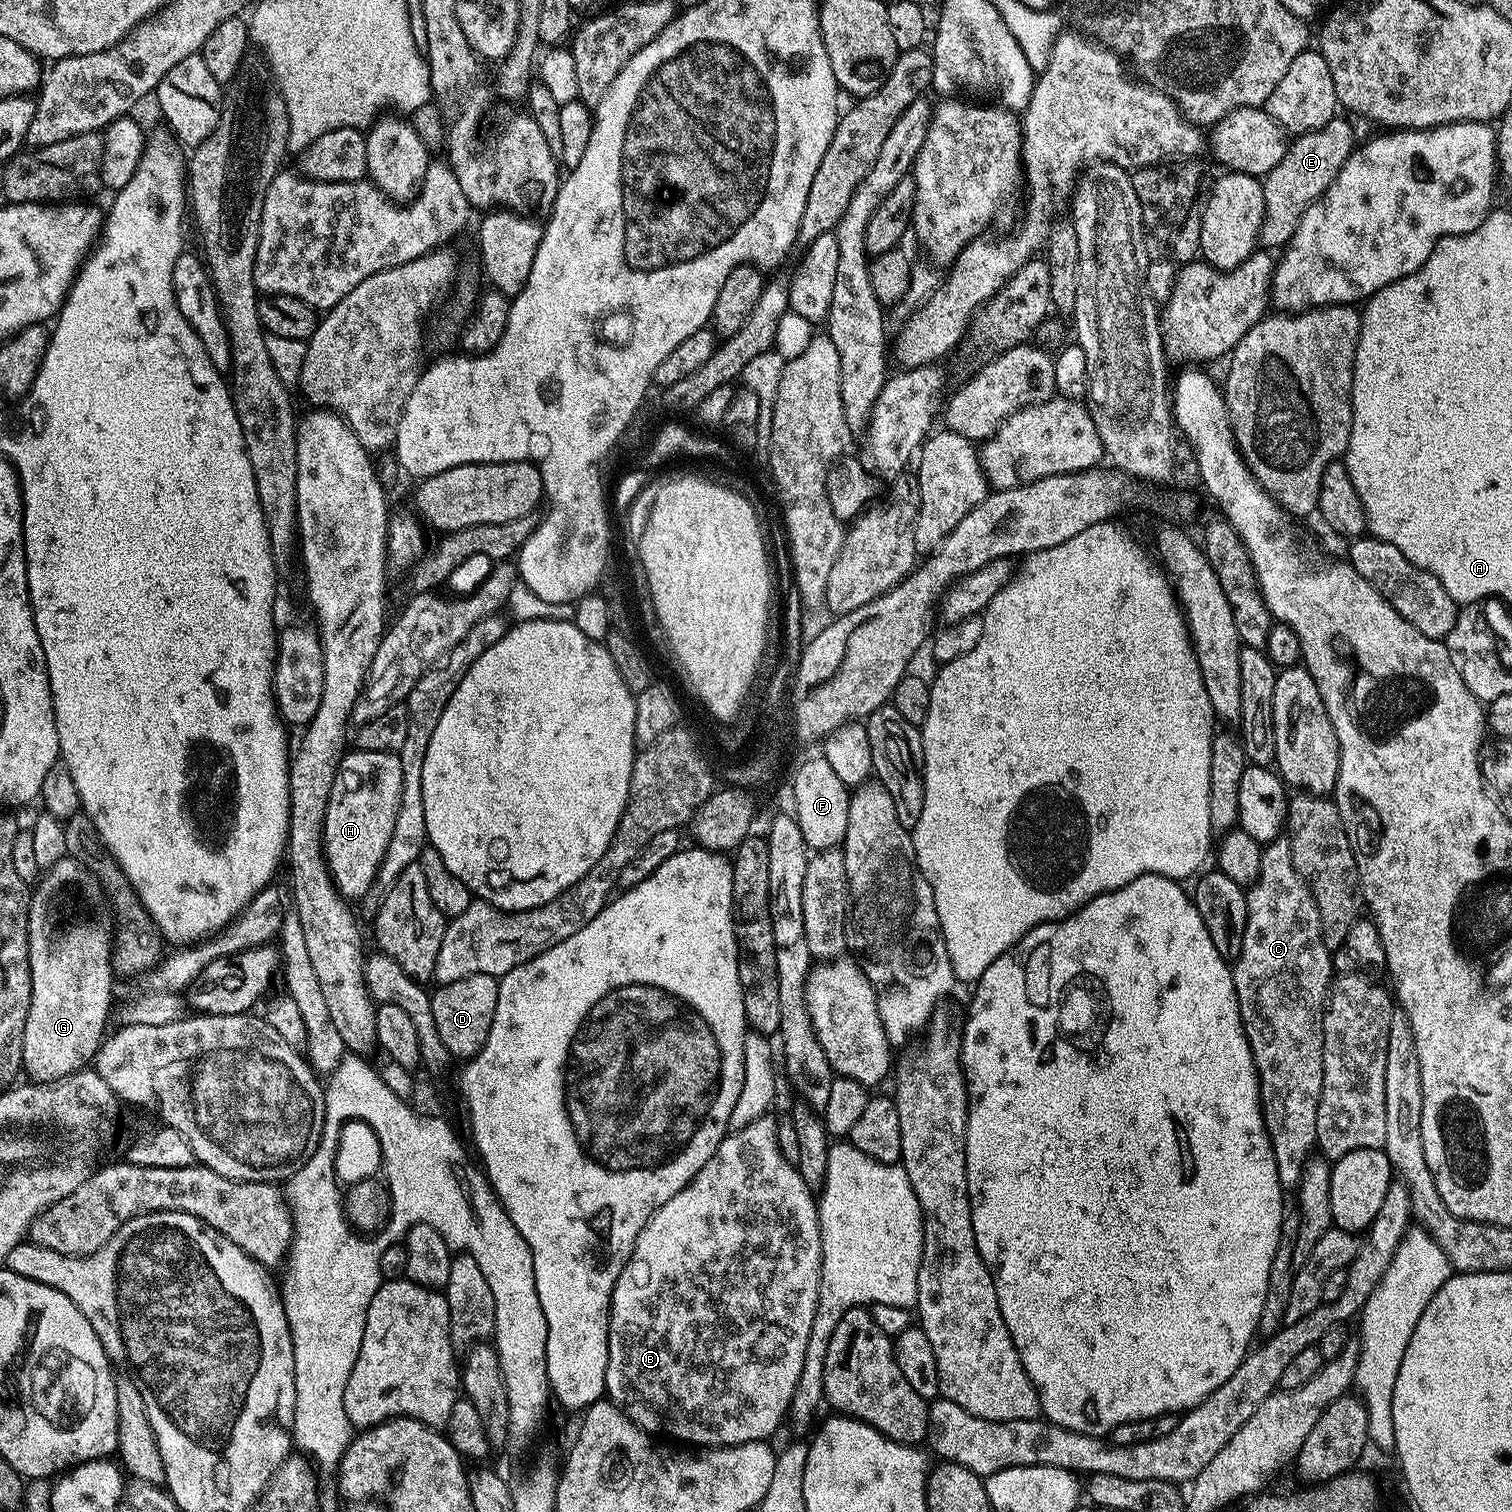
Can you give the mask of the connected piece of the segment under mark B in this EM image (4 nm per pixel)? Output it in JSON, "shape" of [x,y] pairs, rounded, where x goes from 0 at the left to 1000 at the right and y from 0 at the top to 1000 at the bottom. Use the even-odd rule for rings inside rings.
{"shape":[[[505,740],[499,741],[496,745],[493,745],[490,749],[482,748],[479,752],[478,755],[475,758],[474,763],[462,774],[462,776],[443,795],[437,797],[427,808],[427,811],[422,816],[421,823],[418,827],[418,831],[413,836],[411,843],[409,843],[409,848],[405,854],[405,864],[402,872],[402,903],[401,903],[401,911],[399,917],[401,919],[401,925],[405,929],[409,930],[413,936],[416,937],[423,944],[426,945],[429,948],[434,947],[440,947],[442,950],[445,950],[447,952],[453,952],[455,955],[466,955],[463,956],[486,956],[488,955],[499,955],[501,954],[507,953],[508,950],[511,950],[516,944],[516,941],[519,941],[521,932],[524,931],[525,919],[528,917],[528,911],[530,909],[530,901],[533,898],[533,885],[536,885],[536,877],[538,877],[540,871],[540,865],[542,863],[542,834],[544,833],[544,824],[542,823],[542,802],[541,801],[541,794],[538,790],[538,786],[533,784],[533,782],[529,778],[526,770],[522,769],[516,762],[516,759],[513,755],[513,745],[505,744]]]}

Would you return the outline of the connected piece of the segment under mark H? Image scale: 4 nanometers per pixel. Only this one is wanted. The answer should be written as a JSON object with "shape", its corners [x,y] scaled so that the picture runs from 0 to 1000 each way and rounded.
{"shape":[[[233,496],[228,499],[222,509],[221,520],[214,536],[214,568],[226,593],[241,593],[249,584],[251,571],[256,558],[261,552],[261,542],[266,528],[266,504],[261,497],[239,497]]]}

